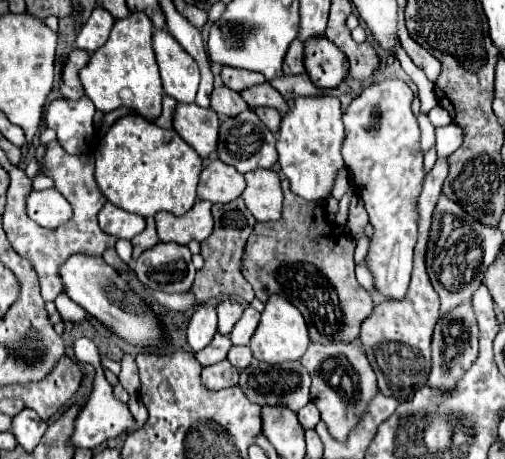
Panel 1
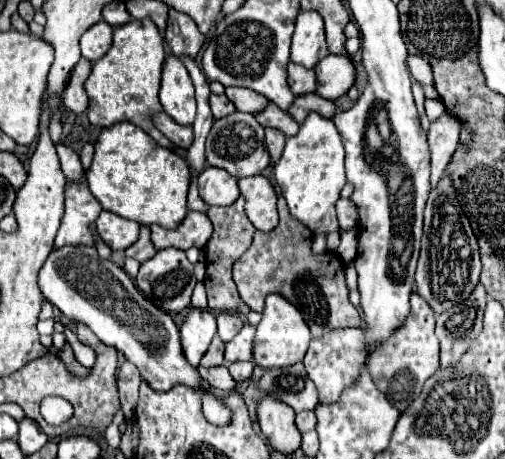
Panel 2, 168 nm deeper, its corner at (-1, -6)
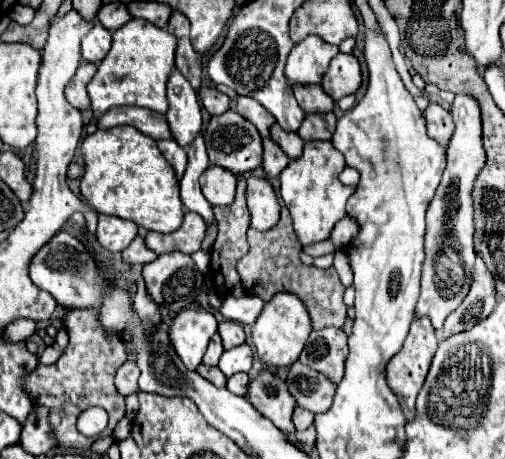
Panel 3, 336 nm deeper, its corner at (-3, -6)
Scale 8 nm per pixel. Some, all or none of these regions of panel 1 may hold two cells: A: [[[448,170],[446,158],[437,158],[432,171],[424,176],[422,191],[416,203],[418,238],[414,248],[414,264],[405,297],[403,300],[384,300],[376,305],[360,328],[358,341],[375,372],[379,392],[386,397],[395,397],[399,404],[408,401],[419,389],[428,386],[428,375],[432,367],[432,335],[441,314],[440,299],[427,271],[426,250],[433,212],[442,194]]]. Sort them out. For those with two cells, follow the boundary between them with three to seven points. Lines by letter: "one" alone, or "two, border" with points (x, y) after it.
A: one

